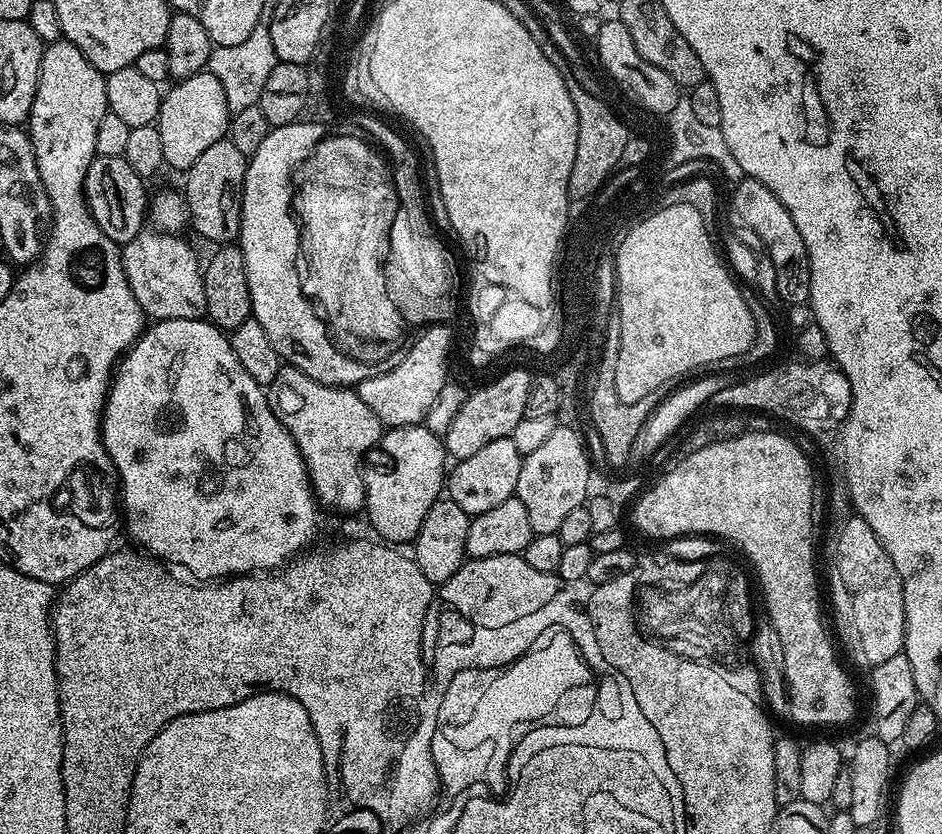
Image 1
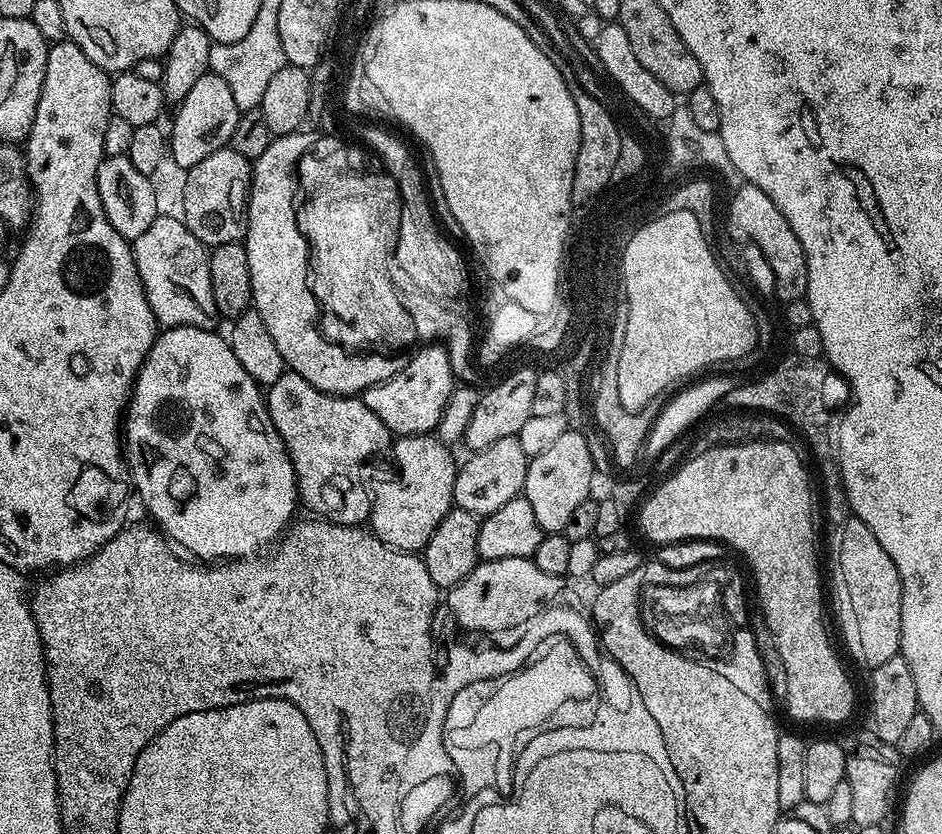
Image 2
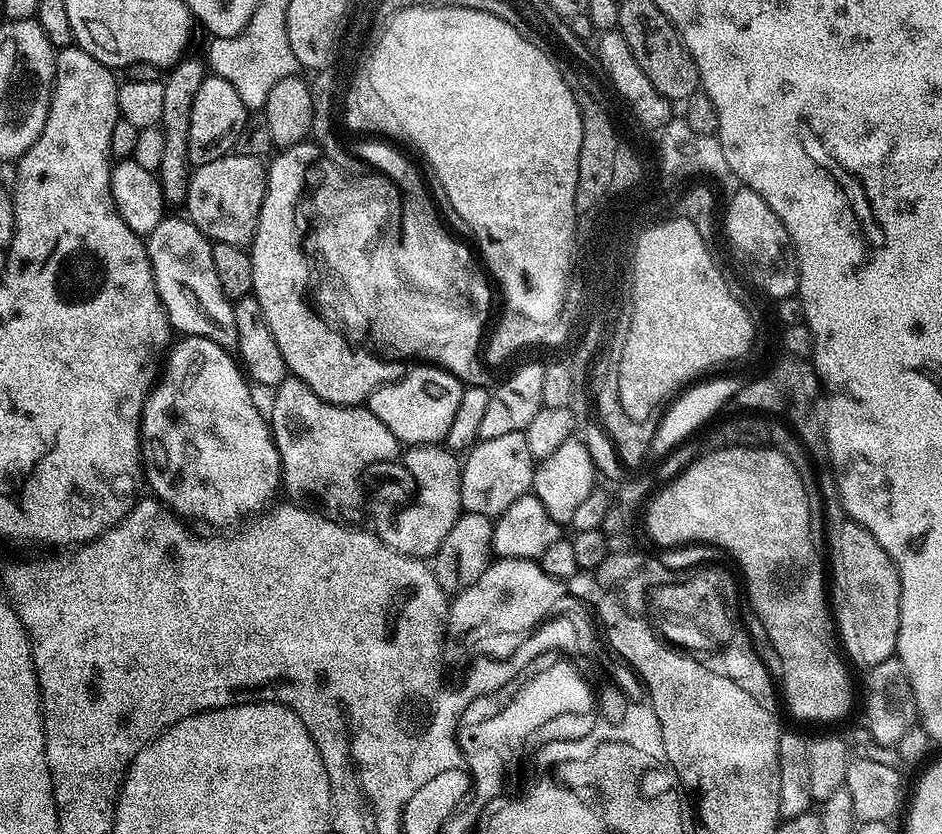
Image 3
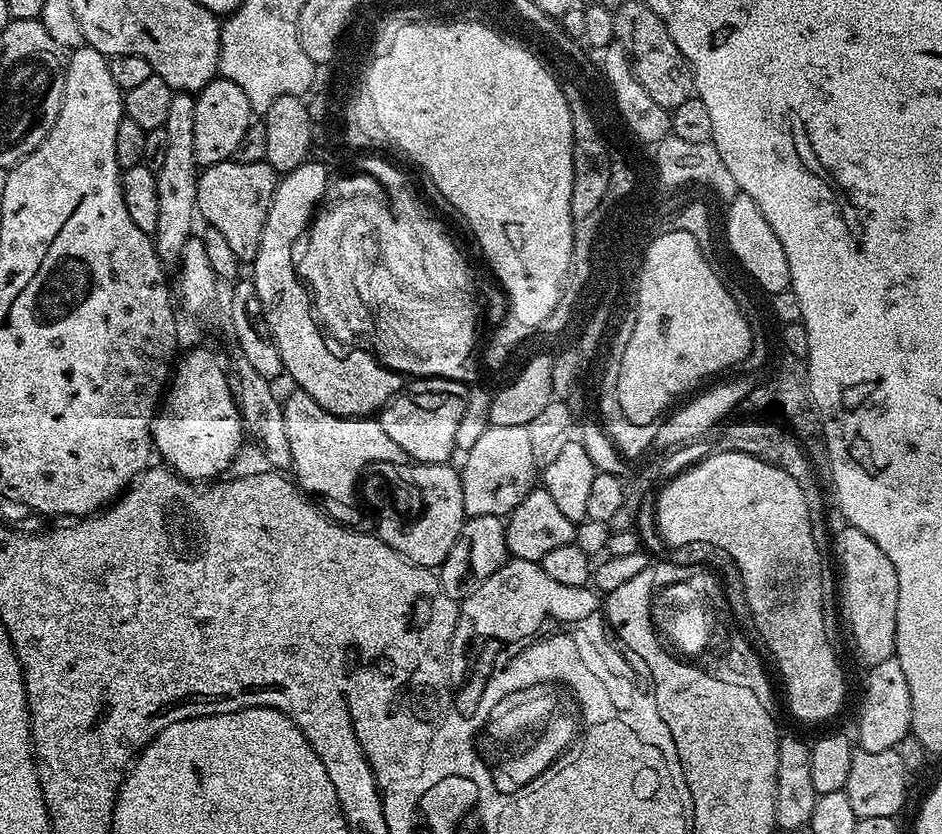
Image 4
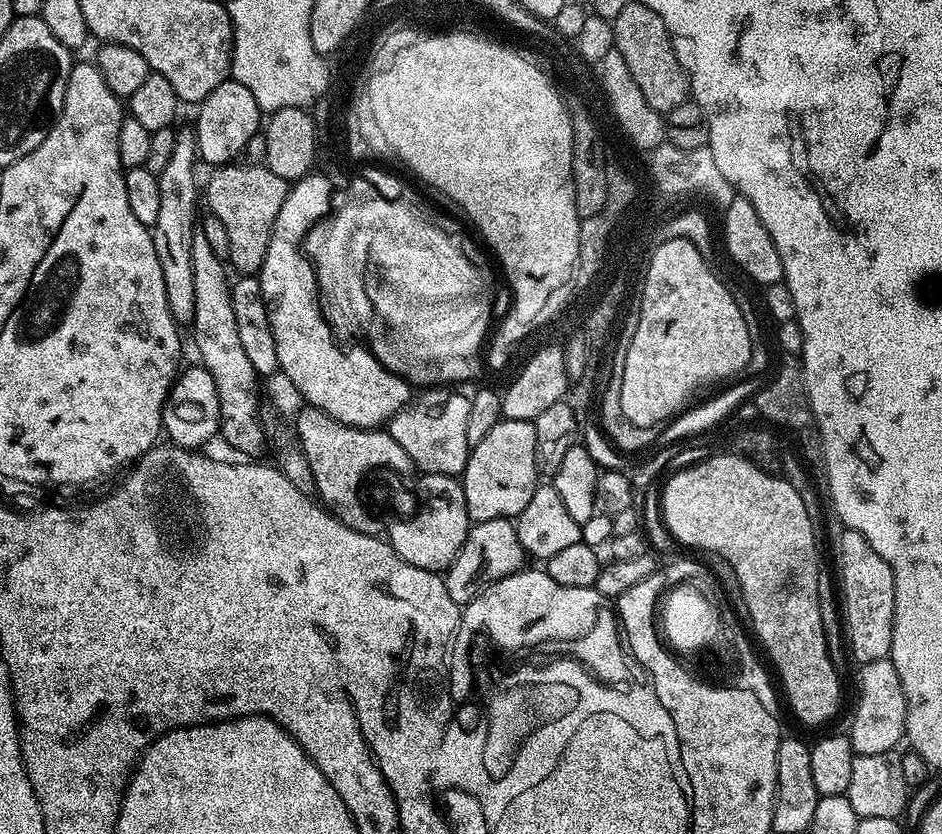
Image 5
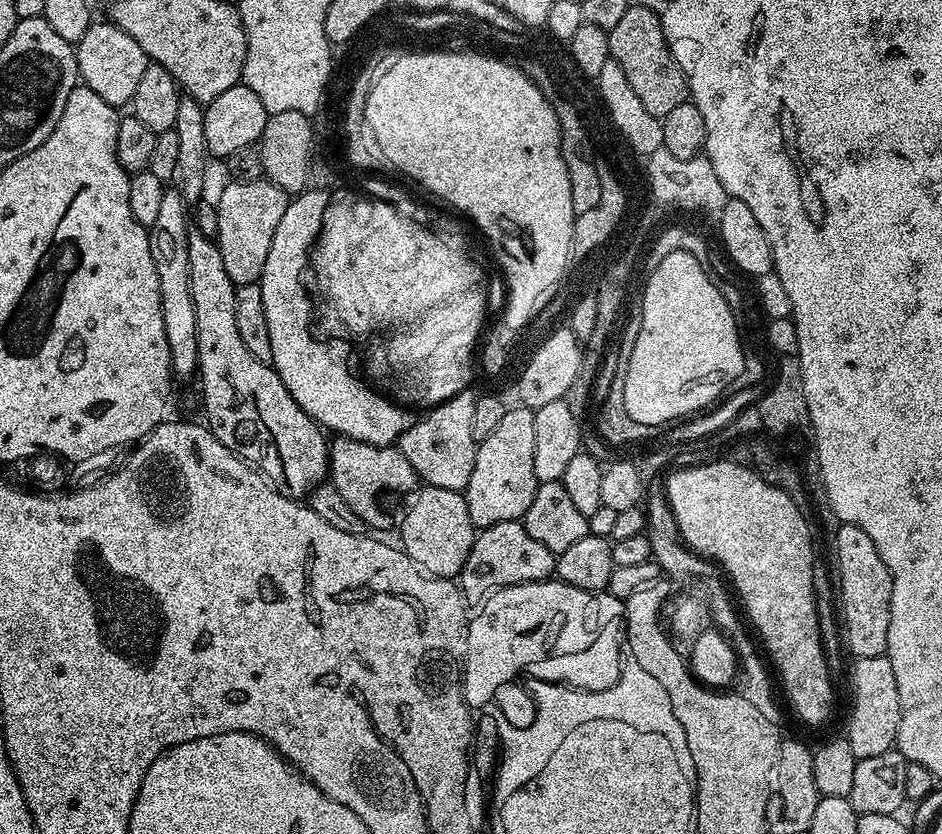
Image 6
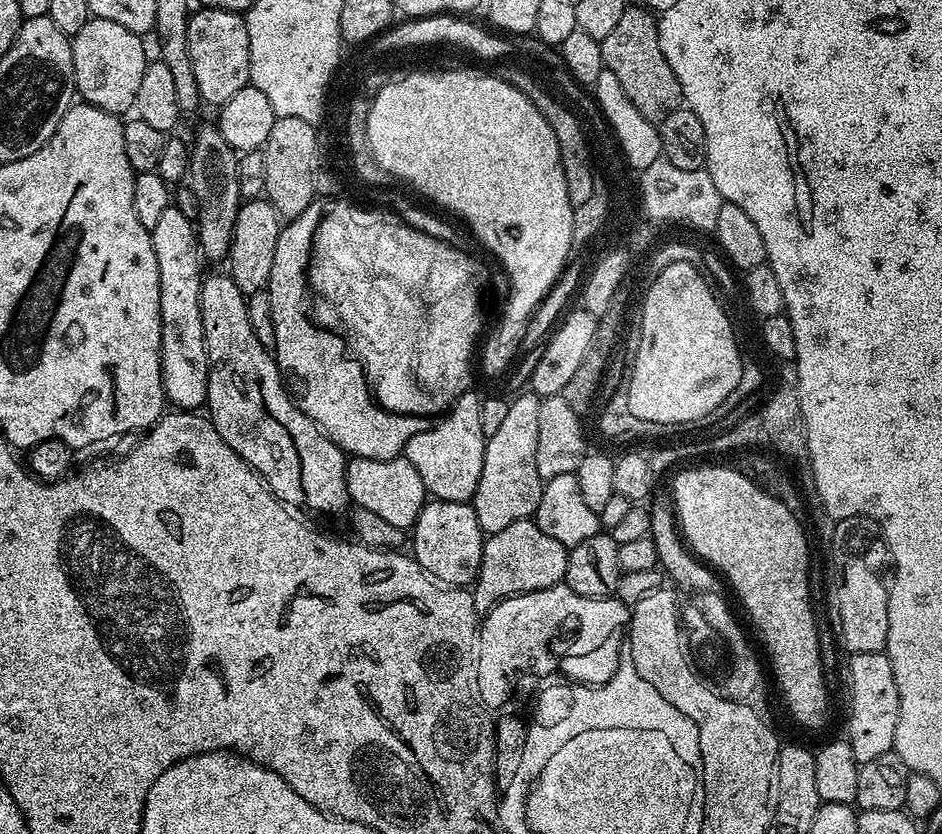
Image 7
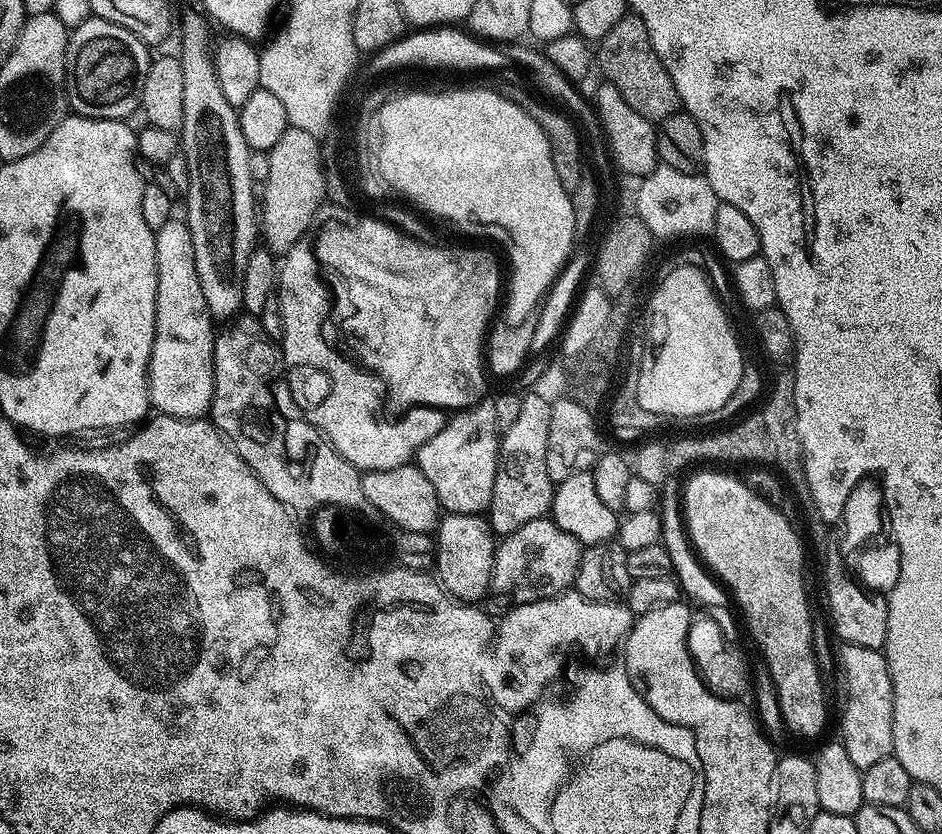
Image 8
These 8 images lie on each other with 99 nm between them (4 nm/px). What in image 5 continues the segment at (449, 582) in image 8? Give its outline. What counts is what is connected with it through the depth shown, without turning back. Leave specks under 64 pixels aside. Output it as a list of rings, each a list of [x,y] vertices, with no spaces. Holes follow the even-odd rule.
[[[424,474],[419,478],[421,480],[414,484],[418,507],[407,518],[393,523],[386,533],[386,539],[403,560],[410,562],[410,566],[443,574],[454,558],[458,558],[458,550],[462,550],[468,537],[470,521],[464,485],[457,477],[446,474]]]

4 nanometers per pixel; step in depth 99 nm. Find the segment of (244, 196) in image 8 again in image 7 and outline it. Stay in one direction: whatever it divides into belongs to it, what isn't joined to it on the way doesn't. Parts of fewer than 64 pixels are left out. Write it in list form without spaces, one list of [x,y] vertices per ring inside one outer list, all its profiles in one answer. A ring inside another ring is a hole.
[[[215,123],[202,125],[201,128],[197,130],[196,137],[194,137],[193,140],[190,140],[190,155],[188,157],[187,179],[189,181],[192,180],[192,183],[190,183],[190,189],[193,196],[195,196],[195,198],[198,200],[198,210],[200,211],[200,215],[195,221],[196,234],[200,237],[201,253],[203,253],[207,259],[209,256],[209,258],[212,260],[223,261],[225,257],[227,257],[230,246],[232,245],[232,235],[234,234],[234,226],[236,225],[236,215],[238,214],[238,210],[240,209],[242,203],[242,197],[240,191],[238,190],[238,166],[236,165],[237,159],[238,153],[236,153],[235,150],[228,145],[226,138],[223,136],[223,134],[221,134],[219,127],[217,127]]]

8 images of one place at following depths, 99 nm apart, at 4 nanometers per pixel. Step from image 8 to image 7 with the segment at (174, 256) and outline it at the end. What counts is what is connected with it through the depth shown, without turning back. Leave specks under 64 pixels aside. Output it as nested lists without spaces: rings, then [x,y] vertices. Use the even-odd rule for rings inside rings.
[[[175,206],[164,210],[150,231],[154,258],[158,258],[162,322],[160,365],[164,394],[169,405],[180,410],[196,410],[208,398],[208,355],[200,309],[200,237],[196,234],[194,221],[186,218]]]

